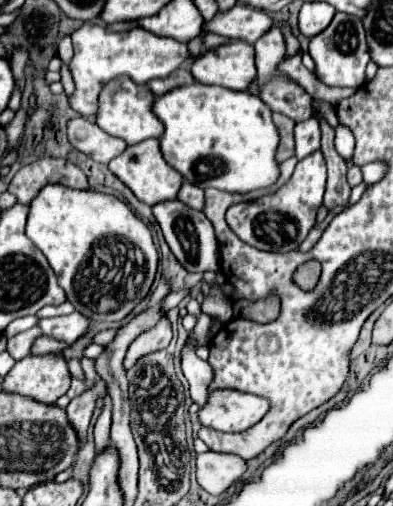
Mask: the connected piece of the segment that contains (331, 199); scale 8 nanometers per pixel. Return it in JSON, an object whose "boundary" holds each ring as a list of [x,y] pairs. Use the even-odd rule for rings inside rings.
{"boundary":[[[322,120],[322,154],[326,158],[328,166],[328,182],[326,182],[326,194],[324,194],[324,206],[332,210],[334,206],[346,204],[350,196],[350,186],[346,182],[346,162],[344,158],[334,150],[334,130]]]}

